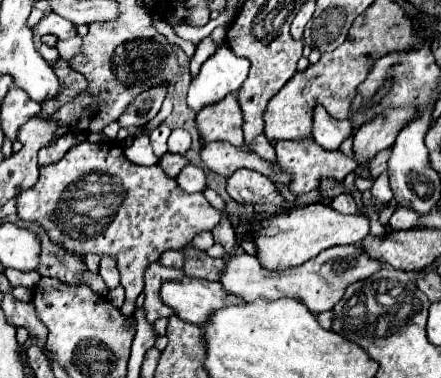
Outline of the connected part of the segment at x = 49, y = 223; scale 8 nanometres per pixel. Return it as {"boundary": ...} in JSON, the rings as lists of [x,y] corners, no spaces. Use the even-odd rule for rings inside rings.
{"boundary":[[[81,141],[73,145],[57,163],[39,167],[39,181],[31,189],[17,195],[17,215],[23,221],[41,225],[47,231],[49,239],[53,243],[59,243],[69,255],[75,253],[79,257],[85,257],[93,253],[99,257],[109,255],[117,259],[121,285],[125,289],[125,305],[121,307],[121,313],[127,317],[135,311],[135,299],[143,291],[143,273],[147,265],[159,261],[167,249],[183,249],[197,233],[211,231],[221,219],[221,213],[213,209],[201,193],[185,193],[175,179],[163,173],[159,165],[131,165],[123,157],[123,149],[111,145],[109,141]],[[115,197],[123,197],[117,213]]]}

